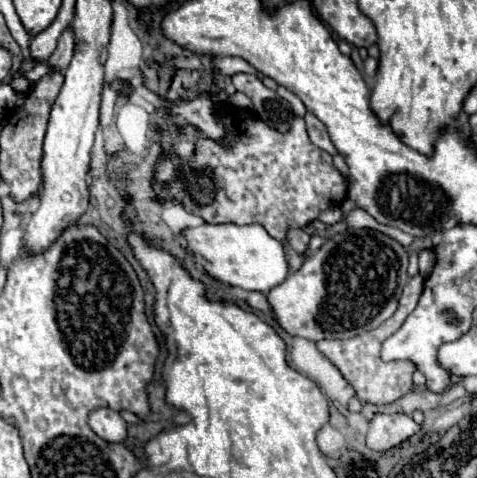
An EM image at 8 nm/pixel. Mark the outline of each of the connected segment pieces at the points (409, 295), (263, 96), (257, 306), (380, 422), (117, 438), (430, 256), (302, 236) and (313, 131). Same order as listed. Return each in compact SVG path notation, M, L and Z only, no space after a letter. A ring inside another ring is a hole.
M418 274L416 278L412 278L406 284L406 288L402 292L402 298L400 298L400 304L398 304L398 310L394 312L394 316L388 318L384 324L380 324L376 330L364 332L364 334L348 338L348 340L320 340L320 342L316 342L318 350L342 372L342 376L356 390L356 396L360 400L382 406L382 404L392 404L394 400L398 400L398 398L406 396L408 392L412 392L412 388L414 388L412 374L414 374L416 368L408 362L384 362L380 358L380 346L382 346L384 338L392 336L404 324L404 320L414 312L418 300L422 296L422 290L424 290L424 278Z
M236 74L232 76L232 82L236 86L238 92L244 92L256 108L256 116L266 122L270 128L276 128L280 132L286 132L294 120L294 112L290 106L290 114L288 114L288 102L280 96L266 88L254 74Z
M250 292L250 296L246 298L246 302L254 308L254 310L262 310L262 312L272 312L266 296L262 292Z
M376 414L366 434L366 446L376 452L386 452L408 440L418 430L420 426L406 414Z
M96 408L88 416L90 428L106 442L122 442L126 438L126 422L110 408Z
M422 250L420 256L418 256L418 264L420 264L420 274L424 278L430 276L432 268L434 268L434 262L436 262L436 254L432 250Z
M290 228L290 230L286 232L286 242L288 242L288 246L292 246L296 252L304 252L306 246L308 246L308 240L310 240L310 236L308 236L304 230L300 230L300 228Z
M310 112L305 114L304 120L311 142L332 156L337 154L337 150L332 144L330 136L322 122Z

